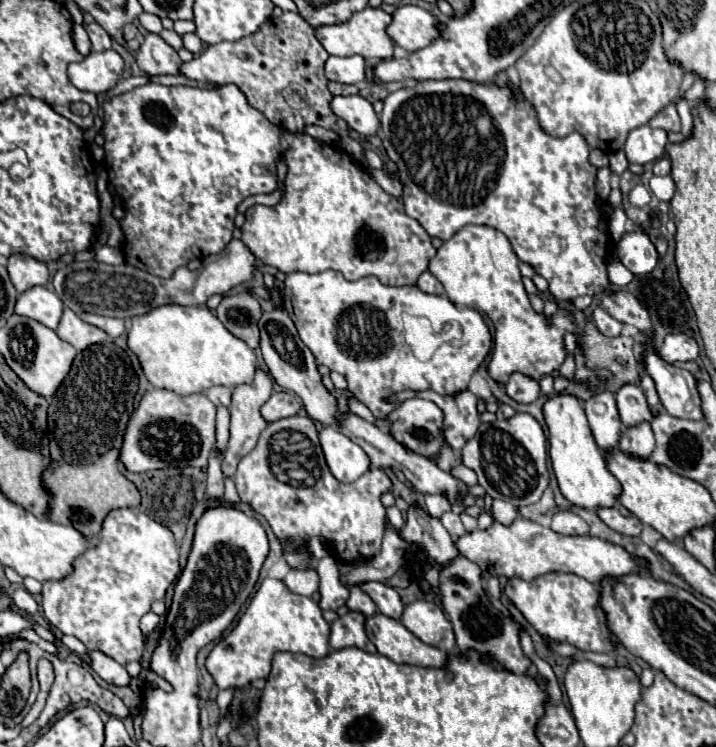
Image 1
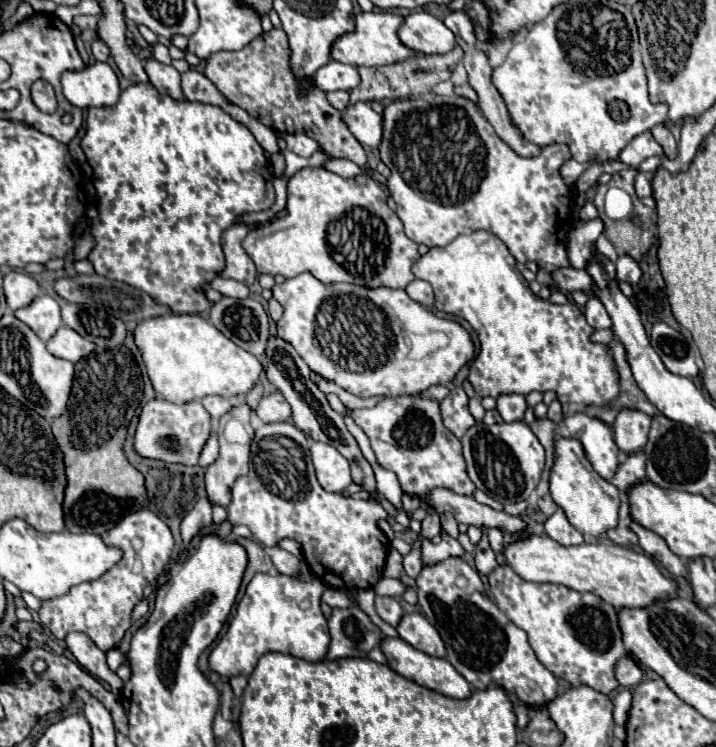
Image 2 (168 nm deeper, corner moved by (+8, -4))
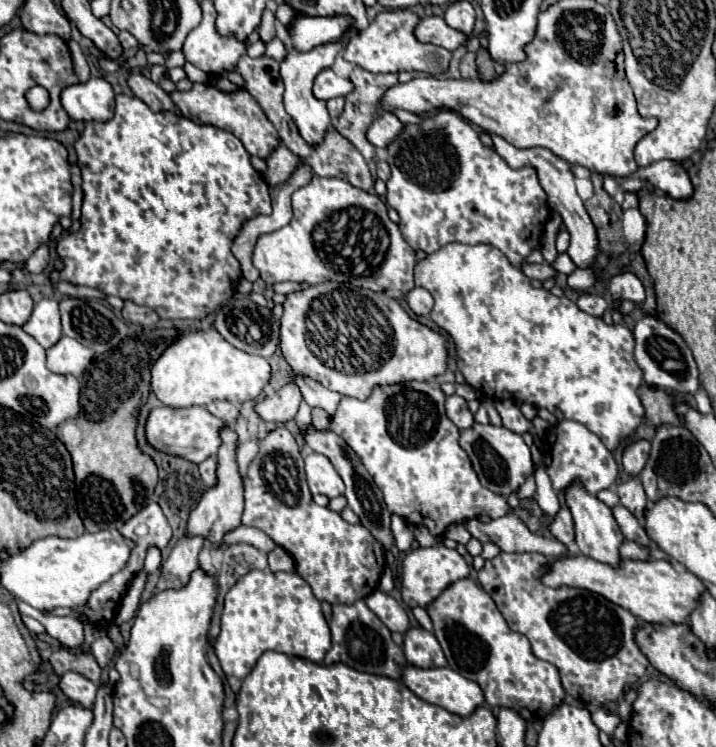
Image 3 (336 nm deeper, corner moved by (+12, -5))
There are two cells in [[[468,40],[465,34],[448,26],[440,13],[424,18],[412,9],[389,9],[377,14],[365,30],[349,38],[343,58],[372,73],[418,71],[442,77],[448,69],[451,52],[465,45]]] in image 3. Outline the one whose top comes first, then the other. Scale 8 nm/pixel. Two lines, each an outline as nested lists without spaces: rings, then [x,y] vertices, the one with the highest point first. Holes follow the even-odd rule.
[[[389,9],[377,14],[365,30],[352,35],[344,48],[346,62],[372,73],[395,73],[418,71],[433,77],[442,77],[448,69],[451,52],[438,46],[421,44],[416,41],[413,30],[420,14],[412,9]]]
[[[440,13],[438,16],[430,16],[430,18],[420,16],[413,33],[416,41],[421,42],[421,44],[438,46],[450,52],[465,45],[469,40],[465,34],[448,26]]]

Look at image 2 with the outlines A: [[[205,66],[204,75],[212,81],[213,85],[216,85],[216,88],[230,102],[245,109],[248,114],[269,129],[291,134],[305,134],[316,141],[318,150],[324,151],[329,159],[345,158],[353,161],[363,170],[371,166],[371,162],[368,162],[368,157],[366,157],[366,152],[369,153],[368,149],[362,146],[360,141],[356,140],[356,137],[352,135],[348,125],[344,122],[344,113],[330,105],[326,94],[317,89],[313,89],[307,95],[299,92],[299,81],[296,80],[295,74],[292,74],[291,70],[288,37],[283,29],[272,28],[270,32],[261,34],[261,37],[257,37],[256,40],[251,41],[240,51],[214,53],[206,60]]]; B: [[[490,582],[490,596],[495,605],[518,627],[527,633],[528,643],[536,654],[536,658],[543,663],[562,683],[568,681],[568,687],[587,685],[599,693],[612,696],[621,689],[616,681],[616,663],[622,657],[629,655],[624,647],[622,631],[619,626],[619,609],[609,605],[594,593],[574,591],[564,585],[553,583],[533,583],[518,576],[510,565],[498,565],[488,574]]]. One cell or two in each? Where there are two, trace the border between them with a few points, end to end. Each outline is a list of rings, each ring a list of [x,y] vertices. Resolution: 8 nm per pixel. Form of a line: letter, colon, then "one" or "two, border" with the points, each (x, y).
A: one
B: one

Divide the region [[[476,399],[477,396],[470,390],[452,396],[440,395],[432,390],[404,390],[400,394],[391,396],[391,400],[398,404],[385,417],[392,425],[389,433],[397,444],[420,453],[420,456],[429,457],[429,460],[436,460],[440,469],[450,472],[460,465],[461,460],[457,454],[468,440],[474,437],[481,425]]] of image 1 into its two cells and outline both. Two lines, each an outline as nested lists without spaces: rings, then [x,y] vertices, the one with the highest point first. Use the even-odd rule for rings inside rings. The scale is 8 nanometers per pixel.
[[[404,390],[400,394],[391,396],[391,400],[399,403],[416,396],[432,401],[440,407],[444,414],[444,441],[456,454],[459,454],[481,425],[476,405],[477,396],[474,396],[470,390],[452,396],[440,395],[432,390]]]
[[[416,396],[399,402],[385,419],[391,422],[392,427],[389,433],[391,433],[393,440],[397,441],[397,444],[404,445],[405,448],[420,453],[420,456],[429,457],[429,460],[436,460],[438,467],[443,471],[450,472],[460,465],[460,457],[444,441],[444,414],[434,402]]]

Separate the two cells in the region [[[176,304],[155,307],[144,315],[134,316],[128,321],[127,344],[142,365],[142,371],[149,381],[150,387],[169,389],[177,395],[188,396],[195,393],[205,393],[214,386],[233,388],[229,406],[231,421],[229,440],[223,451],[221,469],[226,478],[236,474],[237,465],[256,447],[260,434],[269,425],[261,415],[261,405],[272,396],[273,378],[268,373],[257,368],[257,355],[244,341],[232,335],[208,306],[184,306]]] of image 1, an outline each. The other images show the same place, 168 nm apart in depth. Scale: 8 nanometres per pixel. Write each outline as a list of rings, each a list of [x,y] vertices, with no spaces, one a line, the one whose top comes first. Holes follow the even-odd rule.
[[[162,305],[128,321],[127,344],[142,365],[150,387],[188,396],[205,393],[214,386],[234,388],[252,383],[257,371],[254,350],[232,335],[208,306],[182,306]]]
[[[257,368],[252,383],[243,383],[233,388],[229,406],[231,415],[229,440],[226,449],[223,451],[221,465],[223,475],[226,478],[233,478],[234,474],[236,474],[238,463],[256,447],[260,434],[269,425],[262,417],[260,409],[261,405],[266,403],[269,397],[272,396],[272,382],[271,375]]]

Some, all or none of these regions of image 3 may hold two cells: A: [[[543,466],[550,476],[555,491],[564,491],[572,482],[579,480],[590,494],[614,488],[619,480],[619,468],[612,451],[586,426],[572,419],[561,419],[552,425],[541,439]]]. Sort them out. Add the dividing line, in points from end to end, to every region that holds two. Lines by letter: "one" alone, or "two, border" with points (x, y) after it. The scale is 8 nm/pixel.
A: one

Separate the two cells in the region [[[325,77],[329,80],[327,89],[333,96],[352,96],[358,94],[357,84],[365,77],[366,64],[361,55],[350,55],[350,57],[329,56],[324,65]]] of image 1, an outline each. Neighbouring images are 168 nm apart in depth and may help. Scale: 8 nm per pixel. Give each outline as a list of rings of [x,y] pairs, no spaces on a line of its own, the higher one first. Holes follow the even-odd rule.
[[[361,55],[350,57],[329,56],[324,65],[329,81],[357,85],[365,77],[366,64]]]
[[[329,81],[329,83],[327,83],[327,89],[330,91],[330,93],[332,93],[333,96],[352,96],[359,93],[357,85],[338,83],[334,81]]]

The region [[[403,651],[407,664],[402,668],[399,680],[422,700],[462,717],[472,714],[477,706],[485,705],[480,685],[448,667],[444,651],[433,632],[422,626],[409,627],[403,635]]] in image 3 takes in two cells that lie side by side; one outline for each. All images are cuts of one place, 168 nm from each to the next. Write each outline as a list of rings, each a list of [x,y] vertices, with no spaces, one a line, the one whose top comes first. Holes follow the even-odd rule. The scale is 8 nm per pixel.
[[[422,626],[409,627],[403,635],[403,651],[407,663],[419,668],[443,667],[446,657],[433,632]]]
[[[407,663],[402,668],[399,680],[422,700],[435,704],[435,706],[441,706],[444,710],[448,710],[451,714],[457,714],[457,716],[468,716],[472,714],[477,706],[485,705],[485,698],[484,694],[481,693],[480,685],[468,680],[468,678],[464,678],[459,671],[452,670],[448,665],[419,668]]]

